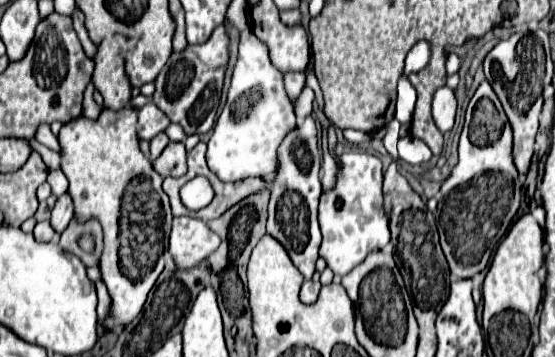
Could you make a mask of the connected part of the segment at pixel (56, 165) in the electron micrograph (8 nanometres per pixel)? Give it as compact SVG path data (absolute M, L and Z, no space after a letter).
M35 138L28 140L31 147L36 150L42 157L43 161L49 168L49 170L55 170L60 168L60 155L59 153L41 145Z

